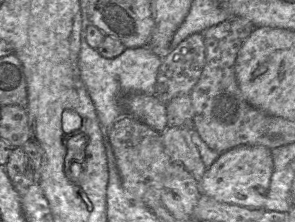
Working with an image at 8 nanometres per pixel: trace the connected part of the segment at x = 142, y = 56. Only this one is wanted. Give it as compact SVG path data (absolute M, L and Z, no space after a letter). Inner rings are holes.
M81 28L81 47L78 57L78 67L81 79L94 104L101 129L107 132L114 122L122 115L128 116L122 110L120 99L128 93L144 93L154 95L158 69L162 62L162 55L153 52L149 47L126 48L119 56L107 59L102 57L97 49L90 47L83 37Z

